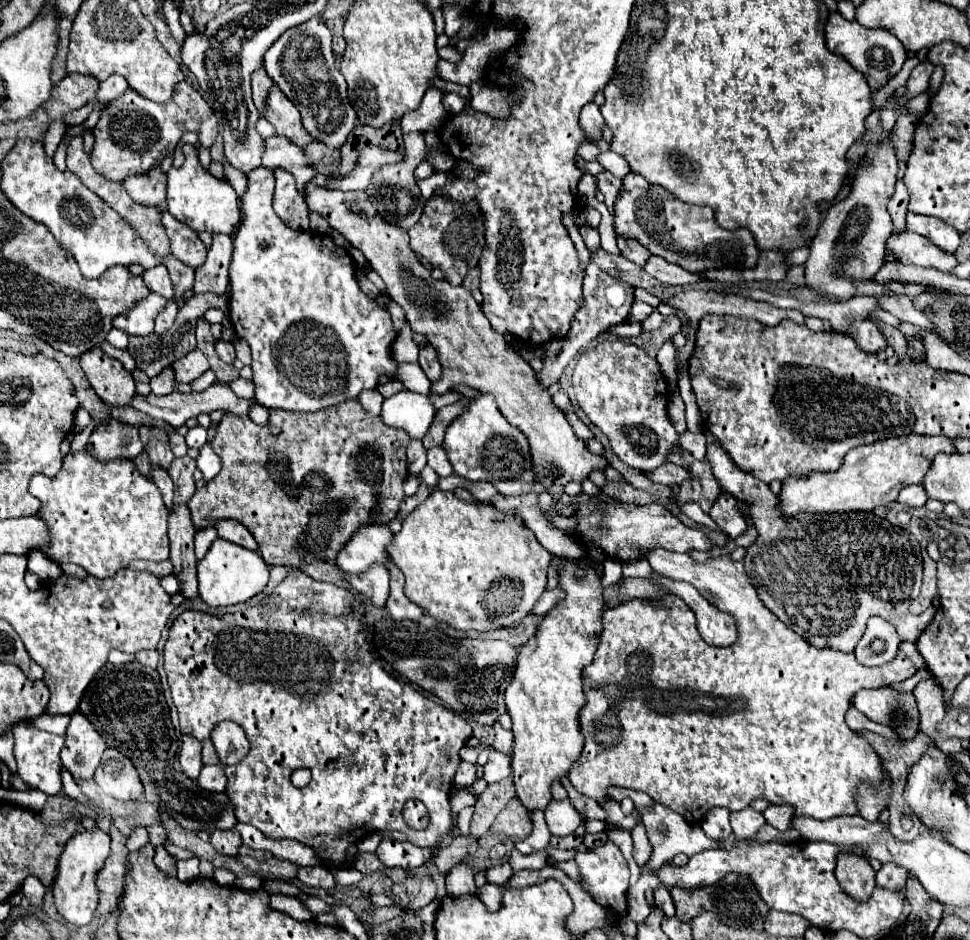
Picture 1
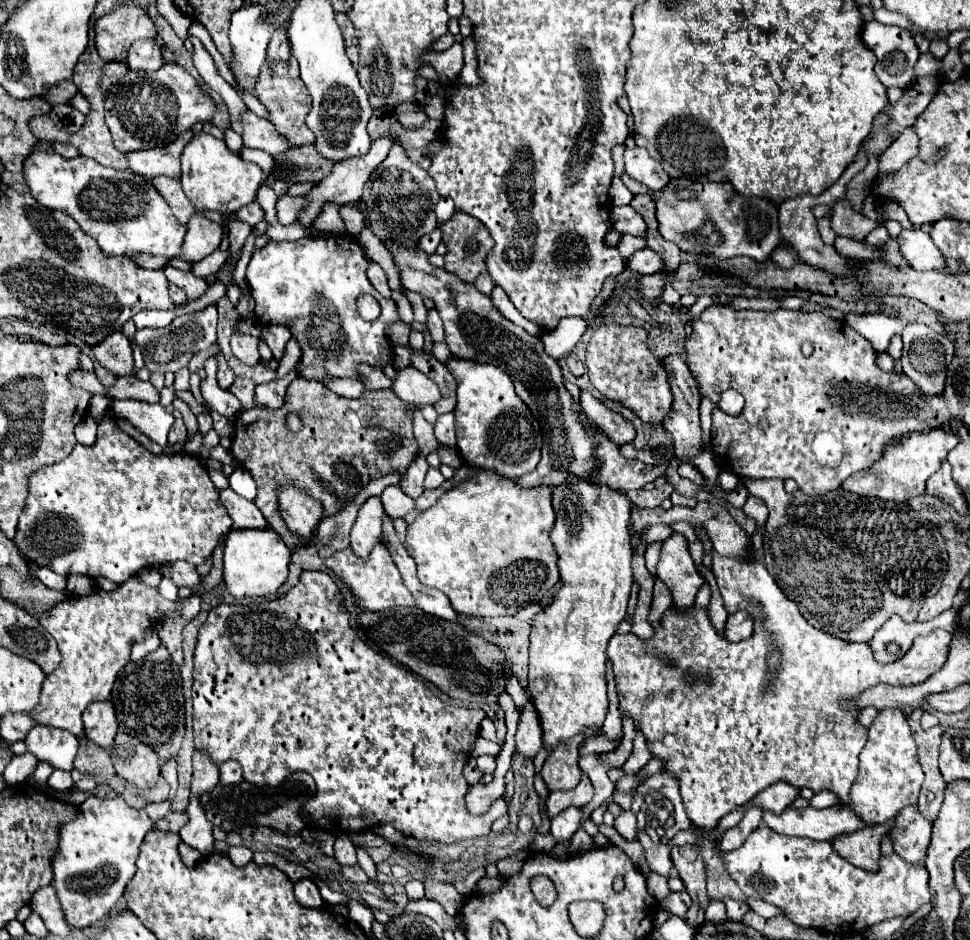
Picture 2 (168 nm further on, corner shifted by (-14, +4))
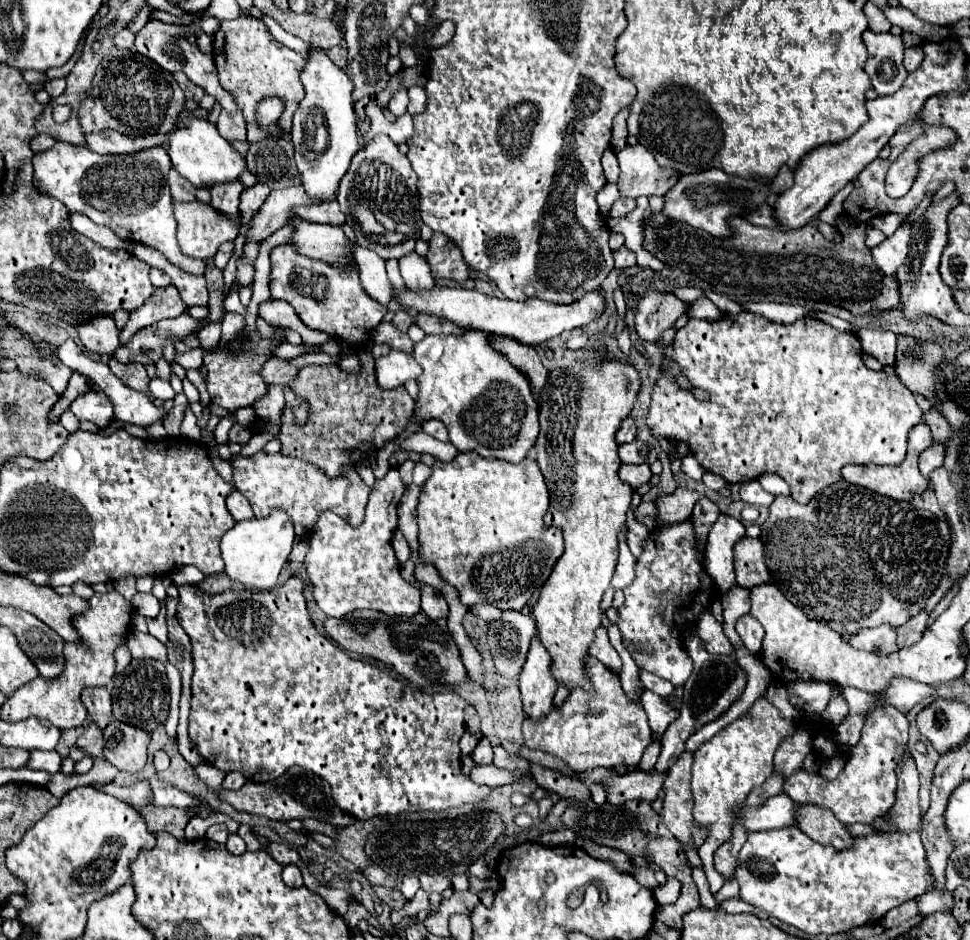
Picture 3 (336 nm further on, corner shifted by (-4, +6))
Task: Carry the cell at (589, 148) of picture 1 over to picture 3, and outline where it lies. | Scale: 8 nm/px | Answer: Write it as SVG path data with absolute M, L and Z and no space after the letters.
M611 148L604 152L601 158L601 163L606 181L609 183L617 183L620 170L616 158L616 153Z

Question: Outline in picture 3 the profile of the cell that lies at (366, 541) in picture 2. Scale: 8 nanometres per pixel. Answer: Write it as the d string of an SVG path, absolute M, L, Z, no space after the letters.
M260 450L254 456L234 454L232 468L234 468L234 484L252 504L254 516L264 518L270 514L274 506L286 508L286 512L290 512L290 518L294 520L294 530L298 536L310 530L310 524L314 524L318 512L322 510L338 512L344 520L348 520L354 526L362 524L364 520L370 486L364 484L364 480L358 476L354 464L346 464L340 476L330 478L310 462L288 458L282 454L268 454Z

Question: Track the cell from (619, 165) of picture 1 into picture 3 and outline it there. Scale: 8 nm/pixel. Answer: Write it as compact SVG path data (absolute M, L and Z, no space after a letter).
M642 144L626 146L616 158L620 166L618 190L622 196L664 196L680 178L672 168L662 168L654 154Z

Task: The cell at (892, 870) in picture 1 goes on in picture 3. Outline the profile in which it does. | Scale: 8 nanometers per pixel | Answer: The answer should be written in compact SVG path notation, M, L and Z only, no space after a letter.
M906 754L896 768L898 776L898 792L896 792L896 804L888 812L890 822L898 828L898 832L910 832L920 828L922 824L922 810L918 806L918 790L920 790L920 778L914 764L914 758Z

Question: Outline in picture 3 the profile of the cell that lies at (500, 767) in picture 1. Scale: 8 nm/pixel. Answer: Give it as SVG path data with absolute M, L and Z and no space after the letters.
M538 636L532 638L526 664L522 668L518 686L522 692L524 712L532 718L542 718L552 708L558 680L552 676L552 658Z

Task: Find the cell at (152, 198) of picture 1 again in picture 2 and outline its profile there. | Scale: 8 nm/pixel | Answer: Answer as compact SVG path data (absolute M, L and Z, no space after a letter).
M192 132L182 134L172 142L172 146L164 146L164 150L142 150L136 154L126 154L128 164L134 172L140 172L142 176L168 176L178 178L180 176L180 156L184 146L192 140Z

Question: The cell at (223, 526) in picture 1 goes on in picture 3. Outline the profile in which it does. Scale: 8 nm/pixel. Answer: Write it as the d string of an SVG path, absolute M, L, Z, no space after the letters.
M234 490L234 492L228 496L226 504L228 504L228 510L230 510L230 514L234 516L234 520L236 520L236 522L254 518L252 508L250 508L250 502L248 502L248 500L238 492L238 490Z

